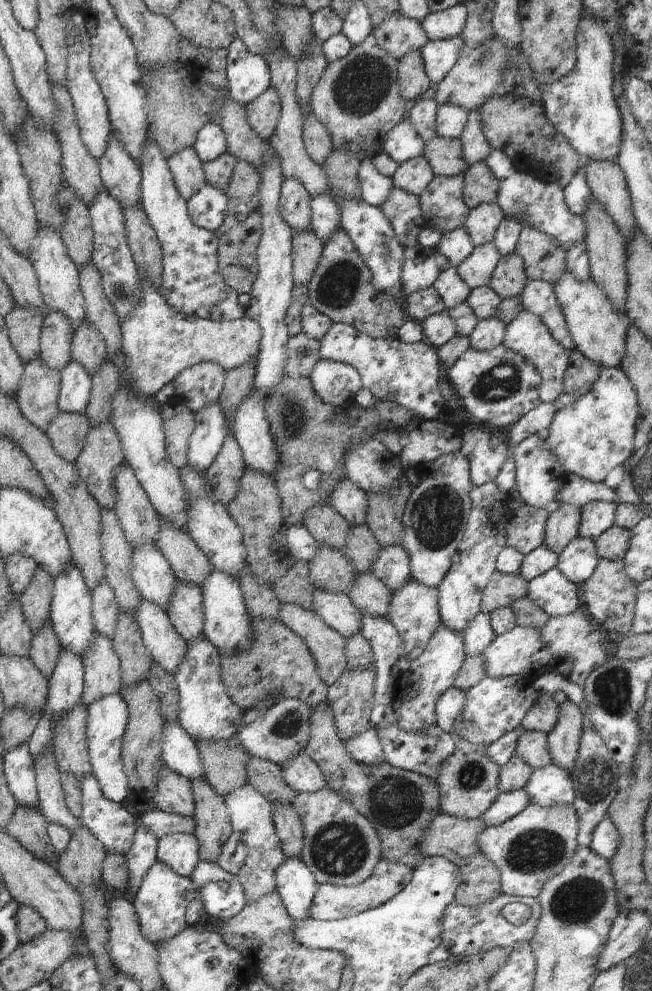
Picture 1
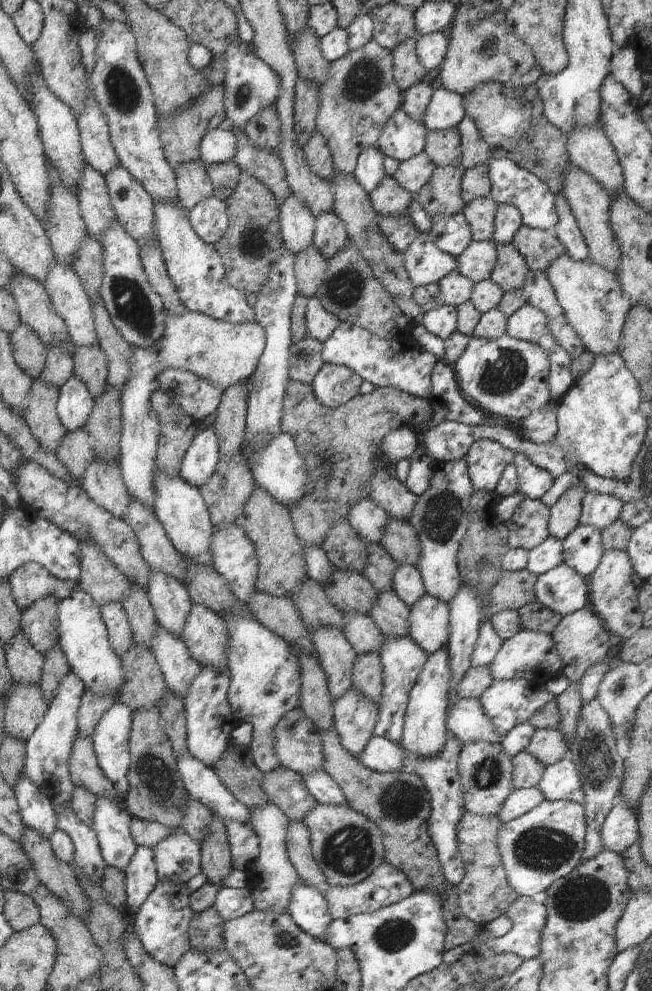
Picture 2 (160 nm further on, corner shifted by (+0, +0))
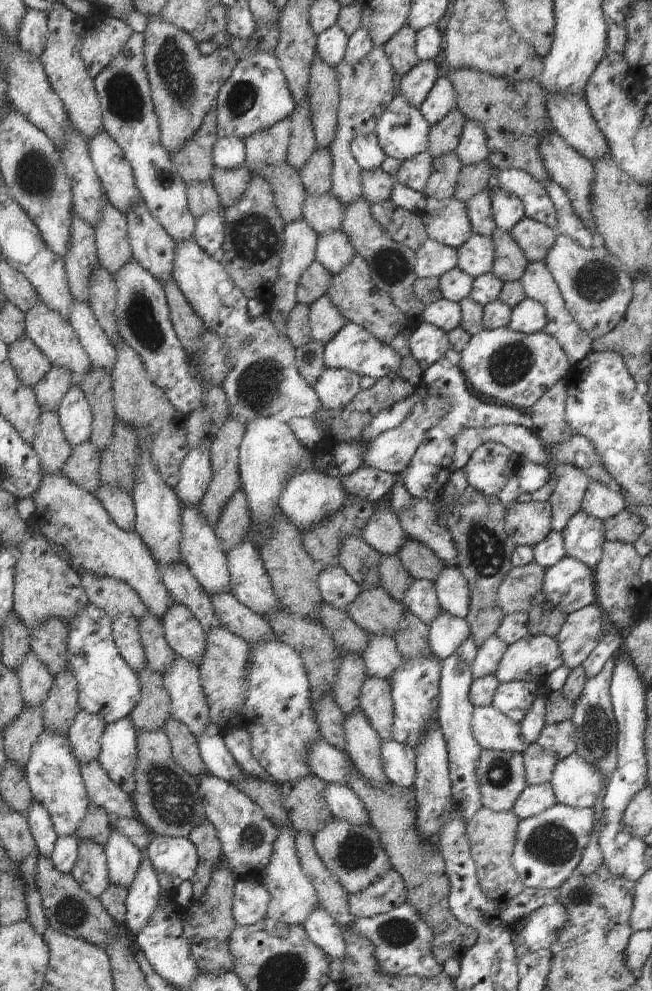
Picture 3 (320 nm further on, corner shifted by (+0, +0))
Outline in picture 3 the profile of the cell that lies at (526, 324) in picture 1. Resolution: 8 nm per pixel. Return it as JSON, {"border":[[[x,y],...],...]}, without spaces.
{"border":[[[526,297],[511,309],[508,327],[521,333],[537,333],[546,326],[546,309],[541,302]]]}

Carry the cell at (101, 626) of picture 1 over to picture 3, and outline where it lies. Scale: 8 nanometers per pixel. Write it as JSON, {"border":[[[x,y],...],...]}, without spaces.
{"border":[[[118,615],[111,621],[111,629],[120,656],[131,670],[139,673],[147,666],[147,658],[142,648],[138,620],[131,616]]]}

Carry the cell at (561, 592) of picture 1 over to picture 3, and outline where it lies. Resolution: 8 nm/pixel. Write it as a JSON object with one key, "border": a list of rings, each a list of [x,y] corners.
{"border":[[[568,556],[546,569],[543,591],[565,615],[597,604],[593,569]]]}

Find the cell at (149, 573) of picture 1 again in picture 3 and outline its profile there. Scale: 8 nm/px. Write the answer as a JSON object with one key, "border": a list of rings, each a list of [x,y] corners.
{"border":[[[173,602],[163,616],[162,624],[166,642],[176,656],[200,666],[207,636],[193,612],[181,603]]]}

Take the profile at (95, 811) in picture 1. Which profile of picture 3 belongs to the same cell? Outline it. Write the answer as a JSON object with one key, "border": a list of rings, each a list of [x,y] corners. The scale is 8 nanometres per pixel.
{"border":[[[111,826],[111,831],[104,846],[109,870],[109,882],[129,888],[141,865],[144,854],[127,836]]]}

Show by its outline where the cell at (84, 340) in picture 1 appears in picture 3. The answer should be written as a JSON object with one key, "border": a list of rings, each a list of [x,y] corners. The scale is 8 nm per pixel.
{"border":[[[91,366],[91,370],[84,377],[79,388],[82,389],[84,396],[89,400],[93,414],[90,441],[102,452],[111,445],[117,419],[113,410],[114,399],[111,375]]]}

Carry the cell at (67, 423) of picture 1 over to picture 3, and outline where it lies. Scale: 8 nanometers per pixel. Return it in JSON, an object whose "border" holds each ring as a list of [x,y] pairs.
{"border":[[[92,441],[85,442],[80,446],[72,448],[72,454],[68,457],[61,472],[74,484],[92,493],[97,498],[97,490],[101,486],[100,462],[101,452],[92,444]]]}

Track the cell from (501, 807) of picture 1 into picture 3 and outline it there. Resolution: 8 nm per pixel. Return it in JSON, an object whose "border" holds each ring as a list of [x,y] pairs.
{"border":[[[549,782],[539,785],[528,785],[516,799],[512,812],[520,820],[527,819],[541,813],[556,803],[558,802],[553,793],[552,785]]]}

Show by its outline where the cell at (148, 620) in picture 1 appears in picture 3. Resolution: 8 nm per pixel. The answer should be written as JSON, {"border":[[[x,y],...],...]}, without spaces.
{"border":[[[176,656],[163,676],[163,685],[171,700],[171,717],[184,723],[195,737],[203,735],[209,723],[209,706],[200,682],[199,668]]]}

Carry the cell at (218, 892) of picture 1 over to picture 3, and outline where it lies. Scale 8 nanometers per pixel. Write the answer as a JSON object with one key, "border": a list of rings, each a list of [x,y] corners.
{"border":[[[237,880],[233,891],[232,912],[238,925],[250,926],[266,918],[271,894],[262,883]]]}

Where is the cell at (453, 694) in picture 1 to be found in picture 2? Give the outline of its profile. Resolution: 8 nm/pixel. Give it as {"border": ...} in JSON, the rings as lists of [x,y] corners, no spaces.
{"border":[[[460,697],[448,708],[445,725],[462,744],[480,741],[500,745],[504,738],[497,733],[478,699]]]}

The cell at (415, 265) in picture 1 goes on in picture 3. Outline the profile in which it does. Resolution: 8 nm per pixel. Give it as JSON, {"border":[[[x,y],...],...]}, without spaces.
{"border":[[[426,239],[415,253],[415,273],[420,278],[439,278],[457,266],[457,251],[432,239]]]}

